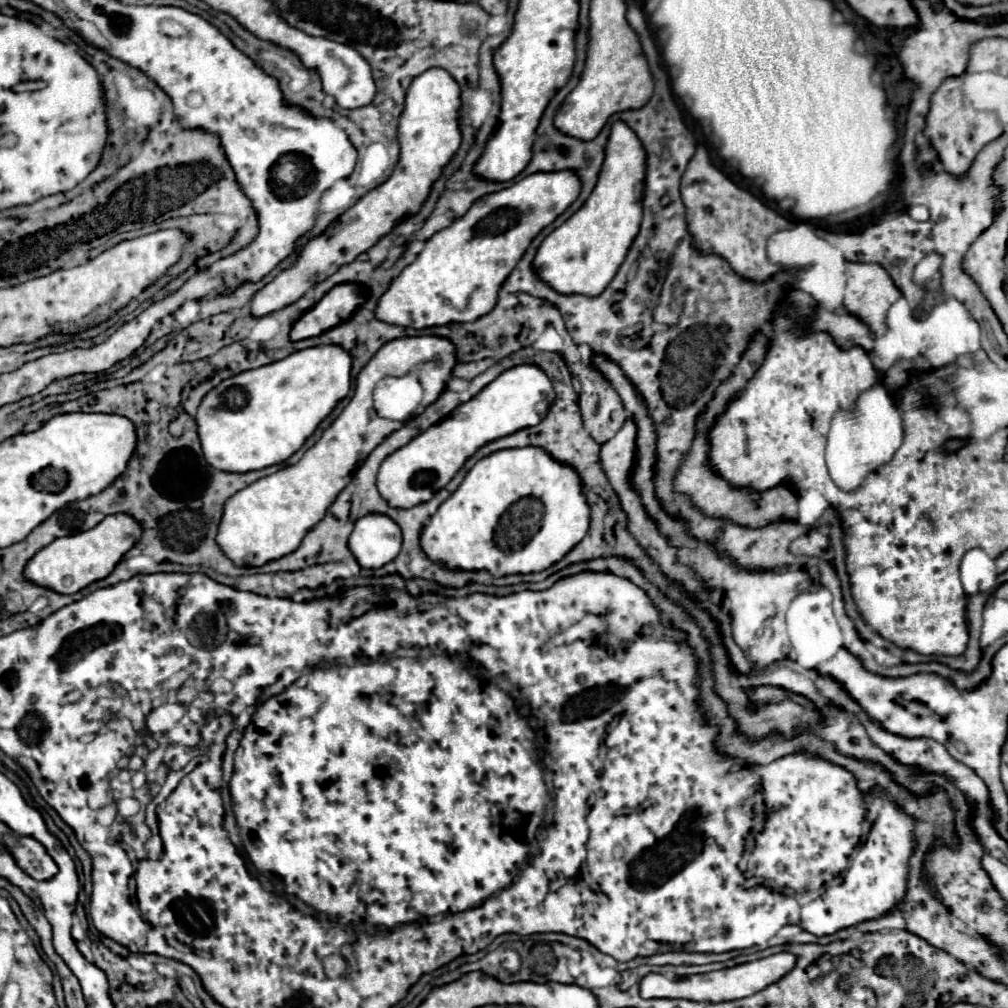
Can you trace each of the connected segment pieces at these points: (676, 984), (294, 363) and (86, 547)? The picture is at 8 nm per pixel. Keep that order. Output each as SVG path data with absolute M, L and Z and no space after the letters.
M777 953L769 955L765 959L757 959L751 963L735 965L729 969L705 973L705 975L691 975L691 977L675 977L669 979L659 973L649 973L641 979L641 997L643 999L691 999L691 1001L709 1001L709 1003L719 1003L719 1001L733 1001L733 999L743 999L749 997L767 985L779 981L783 975L787 975L795 967L795 955L793 953Z
M319 345L243 371L211 389L197 411L207 463L219 471L247 473L287 461L351 387L351 357L343 347Z
M117 513L105 517L97 527L55 539L51 545L43 547L25 567L25 577L35 585L47 587L57 593L77 593L93 581L105 579L119 565L123 555L141 539L141 523L131 515Z

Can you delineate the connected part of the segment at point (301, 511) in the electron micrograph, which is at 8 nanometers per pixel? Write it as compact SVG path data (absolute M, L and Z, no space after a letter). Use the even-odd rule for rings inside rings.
M435 335L429 337L403 337L385 343L375 357L361 369L355 383L355 395L343 413L325 429L321 439L305 451L297 465L283 467L281 471L263 477L245 489L237 491L225 503L223 519L217 533L217 545L237 567L261 567L267 561L281 559L287 553L293 553L301 539L325 517L327 509L333 505L333 499L347 487L355 469L363 465L369 453L383 443L393 431L403 427L403 421L389 421L375 413L373 407L373 389L383 377L403 377L411 367L423 363L421 385L423 385L423 403L417 413L421 415L425 407L435 403L445 391L457 355L453 355L453 343ZM439 353L443 359L441 367L433 367L431 359Z

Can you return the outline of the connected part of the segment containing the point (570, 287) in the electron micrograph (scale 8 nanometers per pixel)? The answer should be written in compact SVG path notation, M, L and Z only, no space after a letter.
M615 121L605 151L605 163L591 197L575 215L545 237L533 261L535 273L557 293L599 295L619 271L639 233L643 219L643 185L645 147L641 147L641 139L633 135L627 123Z

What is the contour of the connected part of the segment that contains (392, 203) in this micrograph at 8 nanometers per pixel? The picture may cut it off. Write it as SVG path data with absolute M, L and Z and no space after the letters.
M429 69L419 75L405 97L405 109L399 117L399 145L401 159L395 165L391 177L361 197L351 209L347 209L329 229L311 239L299 253L297 263L281 271L269 285L265 285L251 301L251 313L255 317L279 311L297 299L301 299L311 287L331 277L339 267L355 261L361 253L369 251L381 237L393 231L401 221L421 211L427 201L433 183L441 177L441 169L455 157L461 147L461 87L445 69Z

